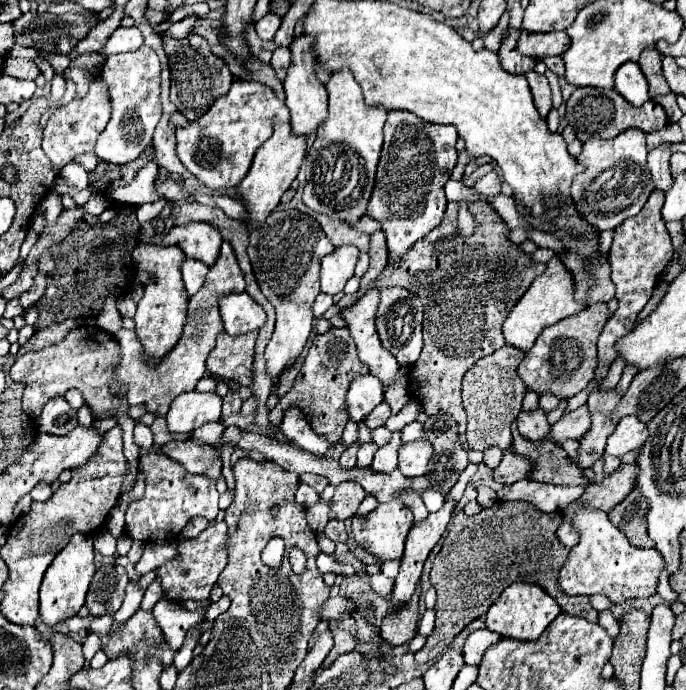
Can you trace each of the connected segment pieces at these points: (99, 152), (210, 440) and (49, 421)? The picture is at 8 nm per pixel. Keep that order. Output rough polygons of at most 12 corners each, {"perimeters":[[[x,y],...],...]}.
{"perimeters":[[[158,56],[106,58],[112,116],[94,152],[130,164],[162,116]],[[222,422],[198,428],[192,438],[216,444],[226,426]],[[52,398],[38,420],[40,432],[66,436],[76,428],[76,410]]]}

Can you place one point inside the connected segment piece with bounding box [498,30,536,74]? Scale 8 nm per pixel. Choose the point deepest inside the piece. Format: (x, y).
(511, 60)

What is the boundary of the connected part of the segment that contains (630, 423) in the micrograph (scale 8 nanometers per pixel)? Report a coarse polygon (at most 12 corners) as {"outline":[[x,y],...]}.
{"outline":[[624,416],[608,438],[606,454],[624,456],[642,448],[648,428]]}

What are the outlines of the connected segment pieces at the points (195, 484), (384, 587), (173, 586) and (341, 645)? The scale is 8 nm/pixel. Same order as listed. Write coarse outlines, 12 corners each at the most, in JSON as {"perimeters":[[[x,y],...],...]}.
{"perimeters":[[[162,452],[140,456],[142,498],[126,510],[140,542],[176,540],[220,512],[216,482]],[[374,574],[370,586],[378,596],[394,590],[394,578]],[[228,526],[178,542],[156,568],[170,602],[208,598],[228,562]],[[337,629],[334,647],[321,664],[329,668],[338,656],[352,651],[356,640]]]}

